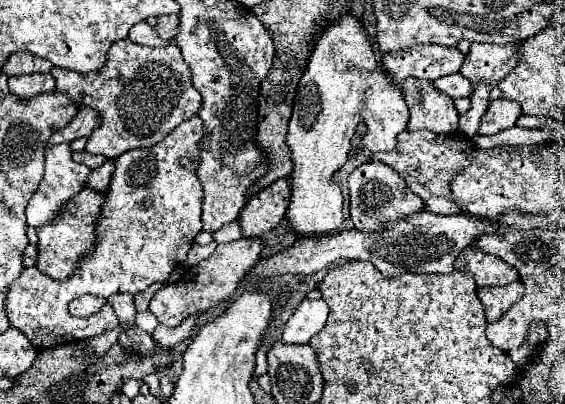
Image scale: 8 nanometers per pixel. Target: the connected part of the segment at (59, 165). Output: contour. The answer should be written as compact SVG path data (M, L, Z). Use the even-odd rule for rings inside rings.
M63 142L63 144L55 144L51 148L45 150L45 171L43 180L37 188L37 192L33 194L31 202L27 204L27 224L31 228L43 226L43 224L51 224L51 220L59 214L59 208L65 204L65 200L71 200L71 196L75 196L75 192L81 192L81 182L85 180L89 168L85 164L79 164L73 160L71 156L71 142Z

